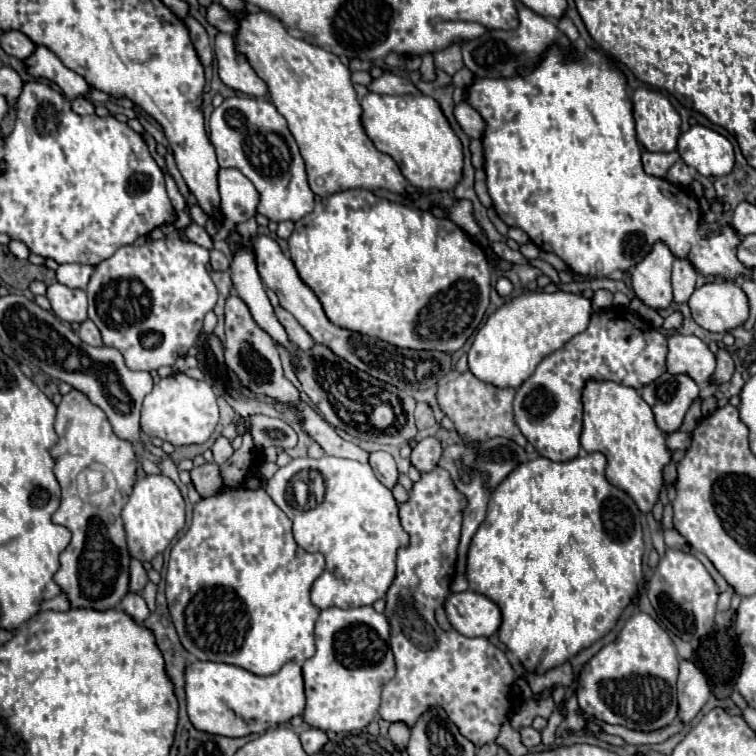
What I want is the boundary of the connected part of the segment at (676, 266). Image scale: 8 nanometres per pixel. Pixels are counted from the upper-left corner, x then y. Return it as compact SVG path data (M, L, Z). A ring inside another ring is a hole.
M675 259L673 263L673 299L675 303L687 303L689 297L695 291L695 279L697 271L691 267L691 263L683 259Z

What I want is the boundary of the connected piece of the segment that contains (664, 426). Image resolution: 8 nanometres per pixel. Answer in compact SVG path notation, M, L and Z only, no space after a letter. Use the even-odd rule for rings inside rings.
M661 375L655 383L643 387L641 397L655 413L657 427L663 433L679 431L683 417L699 395L699 387L687 375Z

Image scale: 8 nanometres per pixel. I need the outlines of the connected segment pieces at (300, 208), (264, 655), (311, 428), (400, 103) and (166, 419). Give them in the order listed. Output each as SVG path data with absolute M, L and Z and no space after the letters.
M229 97L211 113L209 127L219 167L239 169L259 191L257 213L279 223L297 221L313 209L315 195L307 183L303 157L285 117L273 103L255 97Z
M239 489L239 491L231 491L231 493L219 493L207 499L201 499L195 505L193 511L193 521L189 531L173 545L171 549L171 557L169 557L169 569L167 569L167 605L169 605L169 613L173 619L173 625L179 633L179 639L183 643L183 647L199 661L215 661L215 663L229 663L229 665L237 665L243 667L255 675L273 675L275 671L279 671L287 661L295 661L295 663L303 663L309 657L315 655L315 635L313 635L313 627L315 621L319 617L319 609L311 603L309 599L309 591L313 581L325 571L325 557L319 553L305 553L293 539L291 535L291 519L279 509L275 507L273 499L263 491L249 491L249 489Z
M305 419L303 429L309 433L309 437L313 437L327 455L333 457L343 457L343 459L355 459L359 463L367 463L369 461L369 453L363 451L361 447L357 447L355 443L343 441L335 429L331 425L327 425L325 419Z
M367 93L361 101L363 127L373 145L391 155L403 177L417 189L453 191L463 177L463 145L449 125L441 105L429 95L377 95Z
M173 373L169 377L163 377L145 397L141 411L141 429L151 437L159 437L173 445L191 445L205 443L211 437L217 419L219 409L213 387L203 379L197 381L185 373Z

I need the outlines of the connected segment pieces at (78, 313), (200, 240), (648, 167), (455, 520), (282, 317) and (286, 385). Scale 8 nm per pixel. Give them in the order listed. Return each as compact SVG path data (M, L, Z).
M51 283L47 287L47 299L59 319L69 323L81 323L87 319L87 295L83 289L69 289L63 283Z
M191 223L185 228L185 235L188 240L208 249L213 249L213 241L204 227Z
M643 145L641 147L641 157L643 157L643 167L649 175L655 175L655 177L665 177L667 169L679 161L679 153L673 151L673 153L651 153L647 151Z
M435 467L435 471L421 475L421 481L415 483L413 491L409 493L409 501L399 505L401 525L409 533L411 543L407 549L397 551L395 579L387 591L385 617L391 629L391 649L395 655L397 673L383 689L379 717L387 723L401 721L407 727L413 727L425 711L429 711L431 707L441 707L447 713L447 717L457 725L459 733L479 747L481 743L491 743L497 739L503 723L509 721L511 713L517 707L515 701L519 699L513 691L513 681L517 679L515 671L499 647L489 643L489 639L485 637L469 639L457 631L443 631L435 621L435 609L437 605L445 603L449 595L449 585L455 577L455 559L463 507L463 495L455 491L451 477L441 467Z
M277 307L275 313L277 313L279 321L283 323L283 327L285 327L289 339L291 339L291 341L301 349L301 351L309 351L309 349L315 345L315 341L311 339L311 335L309 335L301 325L299 325L299 321L297 321L289 311Z
M235 293L227 297L225 305L225 347L227 363L237 373L243 387L249 387L255 395L269 395L277 401L299 401L297 389L283 377L277 345L261 327L257 327L251 319L249 307Z

